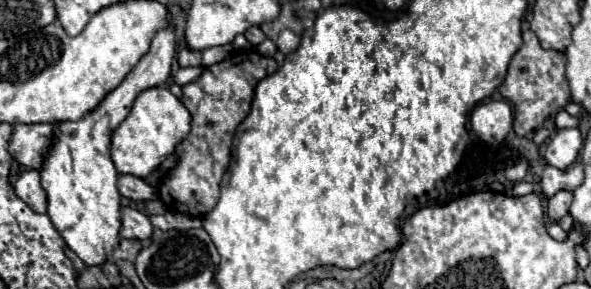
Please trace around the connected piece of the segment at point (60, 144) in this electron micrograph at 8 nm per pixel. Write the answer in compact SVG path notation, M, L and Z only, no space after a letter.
M169 18L167 26L161 28L151 42L149 52L139 60L139 64L127 74L127 78L111 92L107 94L107 98L99 104L97 110L89 112L85 118L77 120L77 122L59 122L59 134L53 138L53 146L43 162L41 168L41 184L47 192L47 216L51 218L53 226L57 228L57 232L61 234L61 238L65 240L67 248L71 248L87 266L101 266L105 264L113 250L119 246L121 236L121 194L117 190L117 180L119 174L109 158L109 140L111 140L111 132L127 118L133 100L137 98L139 92L147 90L147 88L155 88L155 86L163 86L171 74L171 62L175 56L175 22L173 18Z

